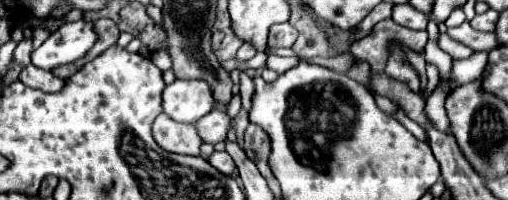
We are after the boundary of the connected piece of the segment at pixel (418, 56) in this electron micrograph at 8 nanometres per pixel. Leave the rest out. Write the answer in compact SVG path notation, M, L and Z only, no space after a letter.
M404 47L404 50L406 51L408 60L418 72L421 91L423 91L427 84L426 61L424 59L424 55L422 53L417 53L413 50L409 50L406 47Z

